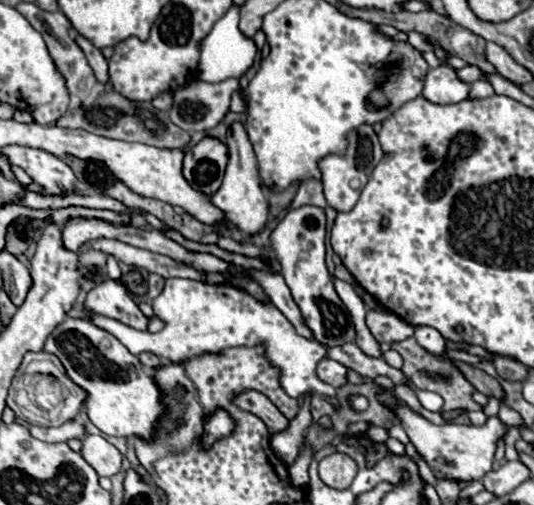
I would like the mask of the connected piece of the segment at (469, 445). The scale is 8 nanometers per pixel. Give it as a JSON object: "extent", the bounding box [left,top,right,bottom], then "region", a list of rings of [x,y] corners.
{"extent":[377,387,507,479],"region":[[[379,387],[377,401],[399,417],[401,427],[409,435],[411,443],[425,457],[425,461],[429,463],[429,467],[435,471],[439,479],[481,479],[487,471],[491,471],[497,441],[503,439],[507,433],[507,425],[499,417],[487,417],[485,425],[479,425],[479,427],[477,425],[455,425],[455,423],[445,423],[437,427],[429,423],[423,415],[415,413],[409,405],[401,403],[395,397],[393,389],[385,389],[385,387]]]}

